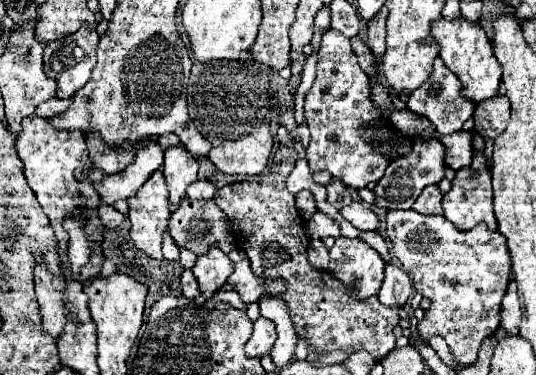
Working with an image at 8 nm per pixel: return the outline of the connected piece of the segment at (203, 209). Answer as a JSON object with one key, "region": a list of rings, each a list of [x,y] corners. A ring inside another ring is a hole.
{"region":[[[184,197],[180,201],[180,205],[176,207],[176,211],[172,213],[168,227],[170,227],[170,235],[174,237],[174,241],[178,245],[188,247],[196,255],[206,253],[206,249],[210,245],[218,245],[226,253],[230,253],[236,247],[236,241],[234,241],[234,235],[230,229],[230,221],[212,199],[210,201],[192,201],[192,199]]]}

